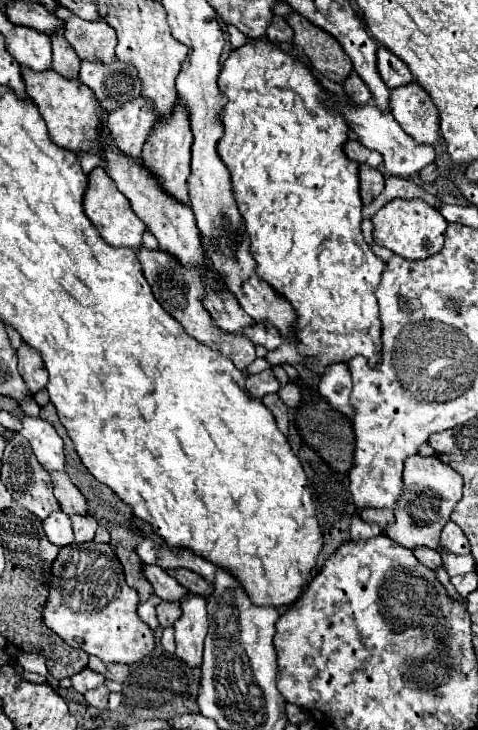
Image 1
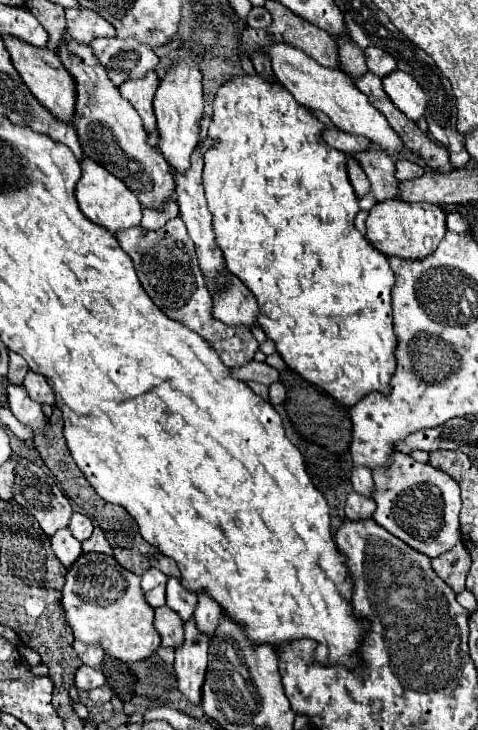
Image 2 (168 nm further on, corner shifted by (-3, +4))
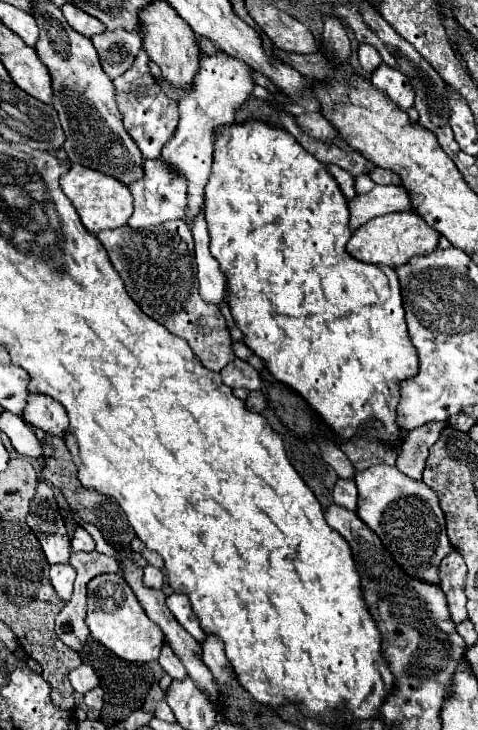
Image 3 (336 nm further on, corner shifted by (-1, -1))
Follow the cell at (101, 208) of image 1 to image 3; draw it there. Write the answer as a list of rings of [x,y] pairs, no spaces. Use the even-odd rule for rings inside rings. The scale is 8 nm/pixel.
[[[76,163],[70,167],[68,173],[60,177],[60,187],[66,193],[66,197],[72,201],[72,205],[76,207],[88,231],[100,233],[104,229],[118,229],[118,227],[128,225],[128,219],[132,215],[132,195],[128,187],[124,187],[118,179]]]

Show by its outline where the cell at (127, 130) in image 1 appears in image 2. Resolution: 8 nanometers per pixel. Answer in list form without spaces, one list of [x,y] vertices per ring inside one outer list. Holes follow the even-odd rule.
[[[150,70],[150,72],[146,72],[144,78],[126,80],[120,86],[120,94],[140,114],[140,118],[144,122],[144,130],[148,134],[148,142],[152,146],[158,146],[158,128],[156,128],[156,116],[154,116],[154,108],[152,108],[152,100],[154,100],[154,94],[156,94],[158,84],[160,84],[160,80],[158,80],[156,72]]]

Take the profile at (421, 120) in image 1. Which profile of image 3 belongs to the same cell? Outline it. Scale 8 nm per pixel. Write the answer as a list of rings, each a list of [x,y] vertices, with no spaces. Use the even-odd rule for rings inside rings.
[[[382,65],[372,73],[370,81],[378,91],[386,93],[388,99],[398,109],[408,111],[414,105],[414,89],[400,71],[396,71],[396,69],[388,67],[388,65]]]

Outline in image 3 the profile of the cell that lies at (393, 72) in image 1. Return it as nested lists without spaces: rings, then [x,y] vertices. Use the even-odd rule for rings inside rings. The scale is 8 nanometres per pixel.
[[[360,45],[360,49],[358,49],[358,61],[360,61],[360,65],[362,65],[362,69],[366,73],[374,73],[382,65],[380,53],[372,45]]]

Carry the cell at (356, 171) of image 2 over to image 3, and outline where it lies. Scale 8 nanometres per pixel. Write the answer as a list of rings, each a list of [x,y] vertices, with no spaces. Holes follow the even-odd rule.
[[[328,165],[328,171],[330,171],[332,177],[338,181],[342,193],[344,193],[346,199],[350,201],[352,195],[356,195],[356,191],[354,191],[354,177],[352,177],[348,171],[344,171],[342,167],[338,167],[338,165]]]

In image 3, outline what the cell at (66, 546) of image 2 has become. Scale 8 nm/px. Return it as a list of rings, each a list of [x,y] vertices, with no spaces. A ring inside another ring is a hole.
[[[70,563],[50,565],[50,581],[52,581],[58,597],[64,599],[64,601],[68,601],[70,595],[72,595],[74,577],[76,577],[76,571],[72,571],[72,565]]]

